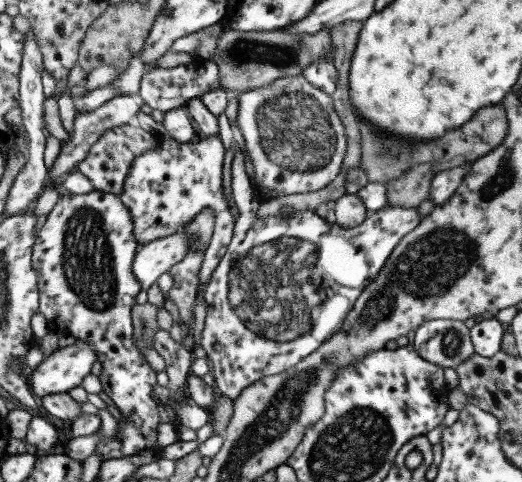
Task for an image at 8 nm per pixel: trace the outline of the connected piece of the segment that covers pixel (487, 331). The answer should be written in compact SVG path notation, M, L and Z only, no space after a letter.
M485 317L470 329L475 353L483 357L493 357L501 349L502 339L506 333L505 324L495 317Z

